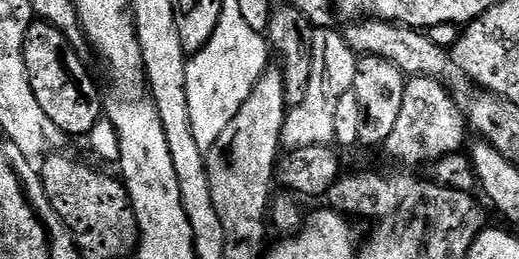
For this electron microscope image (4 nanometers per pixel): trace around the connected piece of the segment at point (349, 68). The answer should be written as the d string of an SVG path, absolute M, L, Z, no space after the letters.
M320 29L311 39L313 76L309 76L309 96L305 96L305 100L301 100L299 106L288 109L287 119L283 125L282 145L288 151L325 146L335 142L333 115L337 113L337 103L341 101L341 96L345 96L345 92L353 89L359 63L359 58L347 43L346 37L335 30L338 29Z

